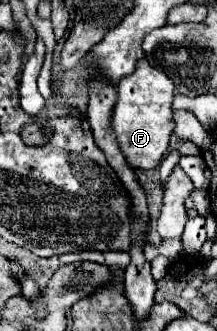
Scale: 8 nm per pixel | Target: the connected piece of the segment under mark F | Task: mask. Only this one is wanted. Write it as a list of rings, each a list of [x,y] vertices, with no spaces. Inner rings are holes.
[[[141,59],[133,71],[117,85],[117,103],[111,113],[111,131],[117,137],[119,149],[133,169],[155,169],[167,151],[173,131],[171,101],[175,95],[173,81],[163,71],[151,67],[147,59]]]

